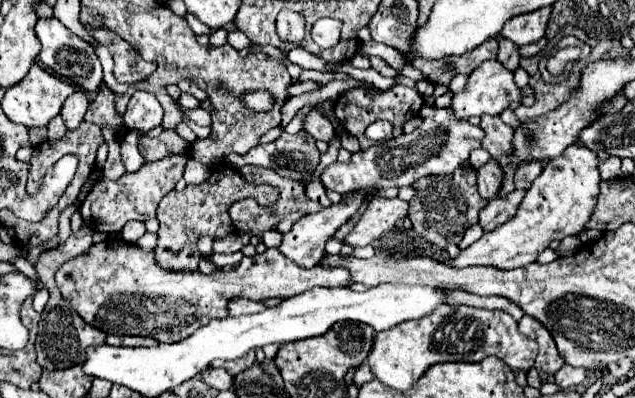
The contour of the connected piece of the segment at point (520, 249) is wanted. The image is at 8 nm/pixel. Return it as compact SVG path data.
M571 144L563 150L561 156L549 160L541 176L527 190L517 214L495 228L493 232L483 234L473 246L463 250L455 260L443 260L455 264L455 268L465 266L497 266L497 268L519 268L537 260L537 254L543 252L551 240L563 240L567 236L577 236L585 224L591 220L593 208L597 204L599 192L599 170L595 154L583 144Z

